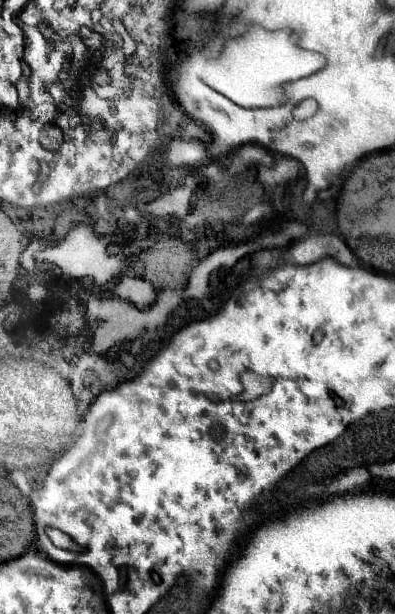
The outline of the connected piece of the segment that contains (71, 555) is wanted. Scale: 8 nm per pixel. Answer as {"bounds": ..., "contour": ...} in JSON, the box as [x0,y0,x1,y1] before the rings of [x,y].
{"bounds":[47,547,77,565],"contour":[[[55,547],[55,551],[47,551],[47,555],[51,559],[55,559],[57,563],[75,563],[77,565],[77,553],[75,551],[65,551],[65,549]]]}

